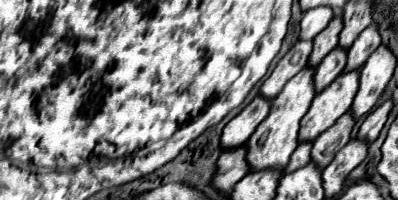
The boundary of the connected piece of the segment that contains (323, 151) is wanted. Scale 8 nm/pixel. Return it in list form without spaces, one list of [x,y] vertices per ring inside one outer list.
[[[346,113],[314,141],[310,155],[312,155],[312,161],[316,163],[316,167],[324,169],[324,167],[328,167],[328,163],[332,163],[334,155],[350,141],[352,127],[354,127],[354,119],[350,113]]]

